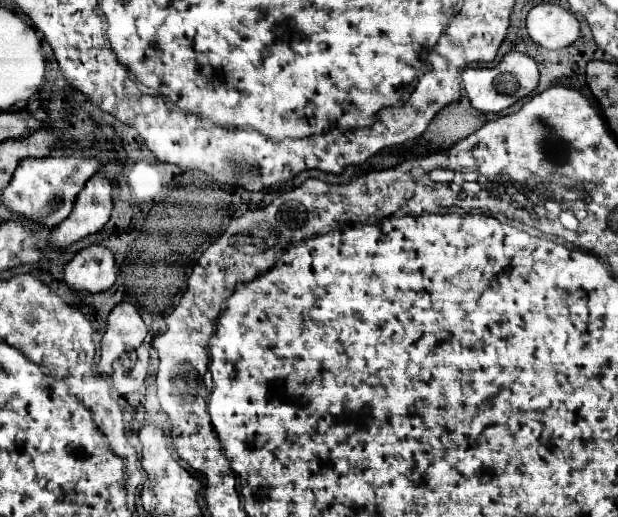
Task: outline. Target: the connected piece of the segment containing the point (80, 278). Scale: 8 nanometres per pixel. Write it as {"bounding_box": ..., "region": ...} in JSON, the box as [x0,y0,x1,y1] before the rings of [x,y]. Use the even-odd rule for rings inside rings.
{"bounding_box":[64,246,116,292],"region":[[[90,246],[80,250],[72,262],[66,264],[64,282],[74,290],[104,292],[112,288],[116,280],[114,254],[104,246]]]}

